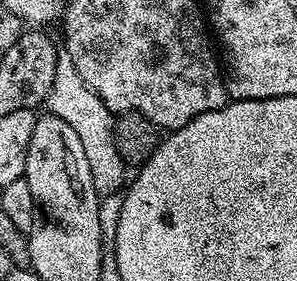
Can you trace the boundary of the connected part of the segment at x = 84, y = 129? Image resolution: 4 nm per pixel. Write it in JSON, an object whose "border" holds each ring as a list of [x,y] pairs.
{"border":[[[60,60],[55,66],[53,87],[45,102],[50,112],[57,114],[73,131],[77,131],[77,139],[81,139],[81,148],[85,150],[85,159],[89,159],[89,171],[93,175],[93,187],[101,195],[115,195],[128,184],[129,169],[123,164],[115,142],[115,117],[109,107],[93,90],[77,75],[73,63]]]}

